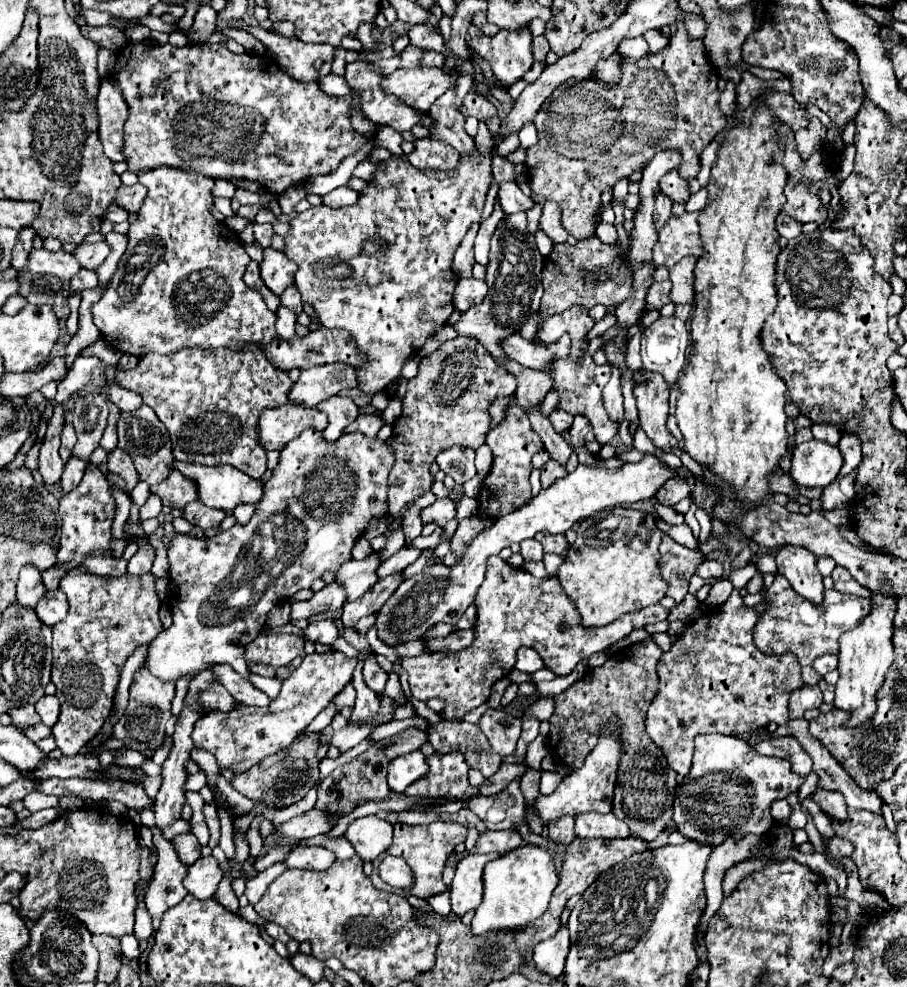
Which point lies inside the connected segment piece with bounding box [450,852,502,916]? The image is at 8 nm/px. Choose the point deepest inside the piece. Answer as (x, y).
(466, 891)

